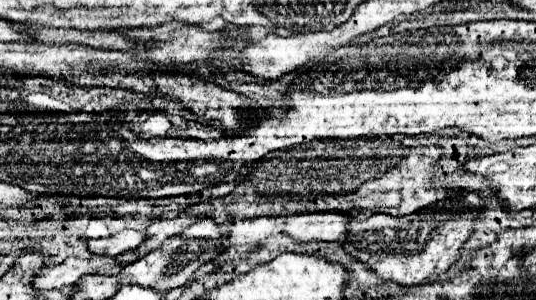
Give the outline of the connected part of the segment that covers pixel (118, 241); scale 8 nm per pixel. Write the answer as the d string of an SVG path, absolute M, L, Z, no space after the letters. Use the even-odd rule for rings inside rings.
M124 229L120 233L104 237L104 239L88 239L88 249L98 255L122 255L122 253L138 247L144 239L146 239L144 231Z

